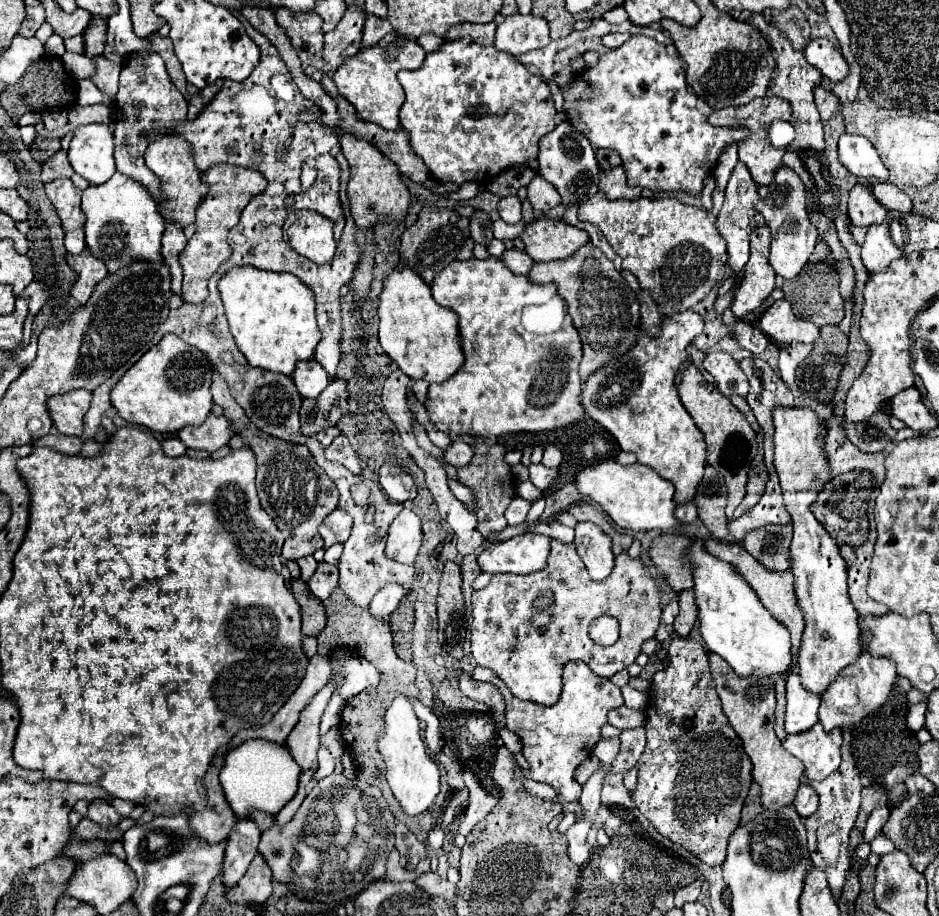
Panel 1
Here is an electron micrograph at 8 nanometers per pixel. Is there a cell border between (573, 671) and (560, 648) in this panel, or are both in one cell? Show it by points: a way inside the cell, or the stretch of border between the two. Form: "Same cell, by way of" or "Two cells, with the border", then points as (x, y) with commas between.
Two cells, with the border (528, 701), (546, 706), (556, 704), (560, 699), (562, 691), (564, 666), (571, 661), (585, 662), (594, 674), (610, 679)

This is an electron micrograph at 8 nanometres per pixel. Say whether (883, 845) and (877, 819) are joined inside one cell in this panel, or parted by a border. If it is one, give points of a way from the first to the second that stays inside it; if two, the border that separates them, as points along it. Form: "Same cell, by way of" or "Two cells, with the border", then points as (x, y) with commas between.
Two cells, with the border (870, 843), (876, 837), (876, 834), (879, 834), (882, 831)

